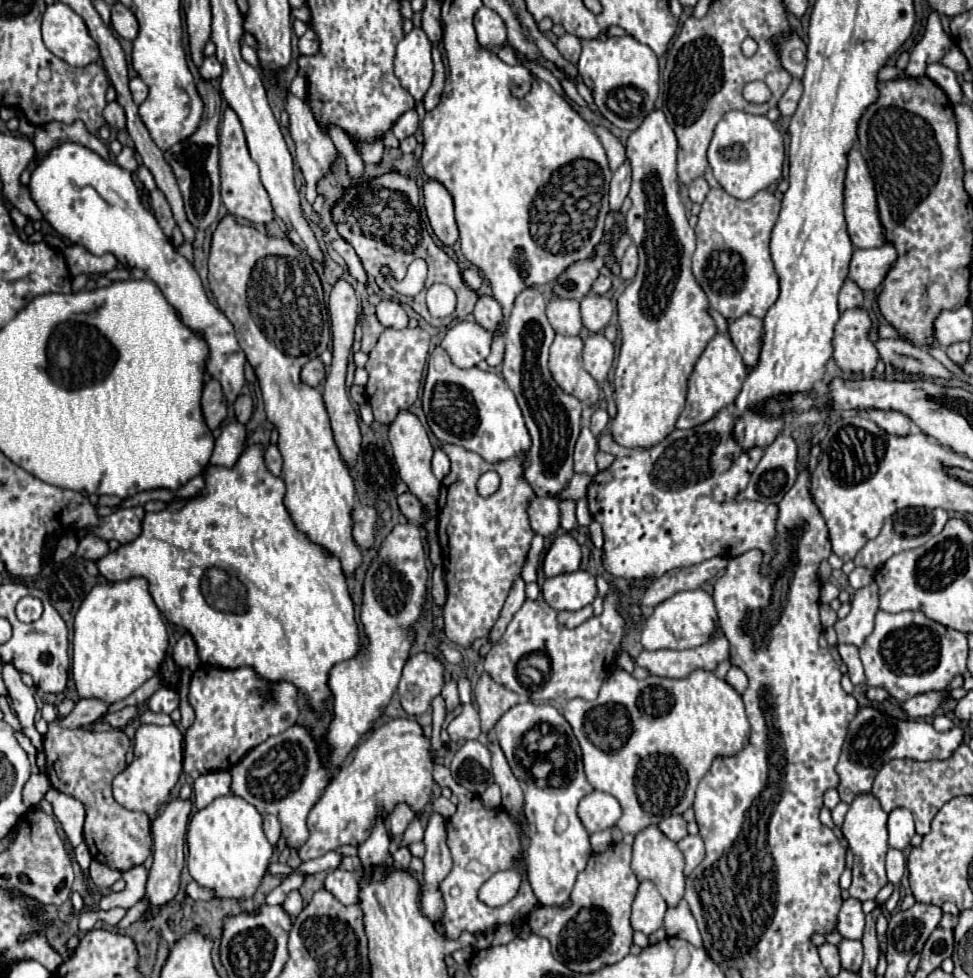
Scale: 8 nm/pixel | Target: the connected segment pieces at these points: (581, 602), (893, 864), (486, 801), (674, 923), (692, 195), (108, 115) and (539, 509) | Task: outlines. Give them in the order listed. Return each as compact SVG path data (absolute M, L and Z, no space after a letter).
M587 571L563 573L551 577L541 587L545 603L555 611L579 611L585 605L591 605L597 597L595 577Z
M889 849L887 851L887 879L889 879L889 883L893 883L897 887L903 873L905 873L905 857L903 857L903 853L899 849Z
M493 783L489 785L483 793L481 793L481 801L487 809L495 809L495 807L501 807L501 791L499 787Z
M681 901L675 909L667 909L665 913L665 931L669 937L681 937L689 941L695 947L701 947L701 933L697 929L697 923L687 907L685 901Z
M699 177L699 179L695 179L695 181L689 185L689 199L691 199L693 203L703 203L707 191L709 191L707 181L705 181L703 177Z
M113 101L113 103L109 103L109 105L105 107L103 117L105 117L105 121L109 123L109 127L119 129L119 131L125 129L125 111L123 111L123 107L121 107L117 101Z
M559 495L547 499L535 499L529 505L531 527L537 535L549 537L559 529Z

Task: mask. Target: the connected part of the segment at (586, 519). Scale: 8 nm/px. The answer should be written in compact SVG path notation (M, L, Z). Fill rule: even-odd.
M579 499L577 501L577 521L579 521L579 525L589 525L591 523L591 513L589 513L589 509L587 509L587 499Z

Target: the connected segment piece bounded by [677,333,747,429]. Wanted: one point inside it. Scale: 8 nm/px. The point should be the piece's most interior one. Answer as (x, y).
(716, 380)

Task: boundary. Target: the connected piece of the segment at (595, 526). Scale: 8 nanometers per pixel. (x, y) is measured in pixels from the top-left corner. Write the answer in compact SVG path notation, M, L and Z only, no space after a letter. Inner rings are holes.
M593 520L588 528L590 539L593 542L594 546L598 549L602 549L604 543L604 536L601 525L597 523L597 521Z

